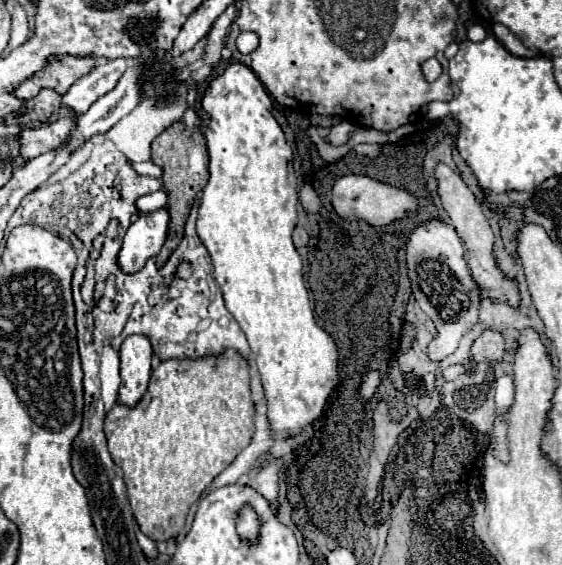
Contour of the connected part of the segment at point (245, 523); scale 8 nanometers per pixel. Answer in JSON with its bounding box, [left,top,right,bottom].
[237,507,259,541]

